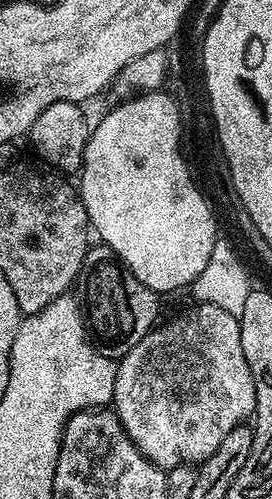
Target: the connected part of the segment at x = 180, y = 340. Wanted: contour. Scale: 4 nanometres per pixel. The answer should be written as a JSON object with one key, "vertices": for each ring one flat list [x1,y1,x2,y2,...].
{"vertices":[[196,303,192,305,185,315,180,315,177,319,172,319,169,323,161,322,152,328,130,353,126,353,123,359,119,360,116,368,116,380,114,381,114,397,111,406,114,408,116,416,122,421,124,432,134,441,134,445,148,460,156,467,170,468,182,467,185,465,199,465,204,460,211,457,212,454,226,441,226,437,241,426,245,421,253,418,256,410,256,386,250,365,246,361,246,353,242,353,242,333,240,332,240,320,235,315,226,313,226,309,218,309,218,305,209,303]]}

